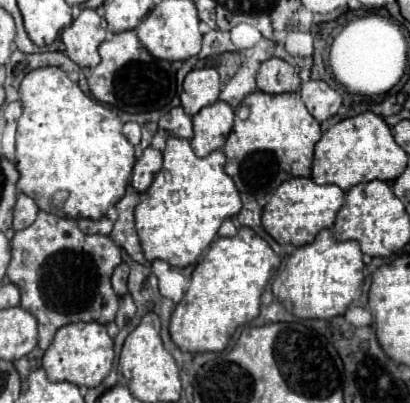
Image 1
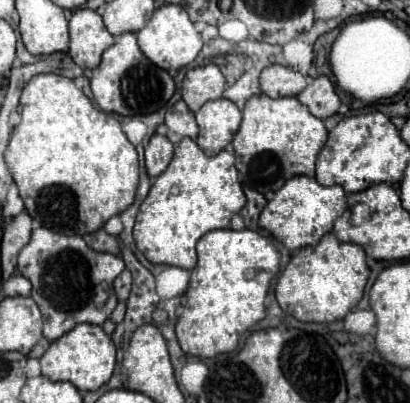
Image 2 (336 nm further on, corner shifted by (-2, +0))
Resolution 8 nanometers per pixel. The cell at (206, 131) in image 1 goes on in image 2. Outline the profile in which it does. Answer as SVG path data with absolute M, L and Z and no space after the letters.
M216 99L204 103L196 111L196 123L200 127L198 133L198 147L206 155L220 153L234 137L242 121L240 109L228 99Z

